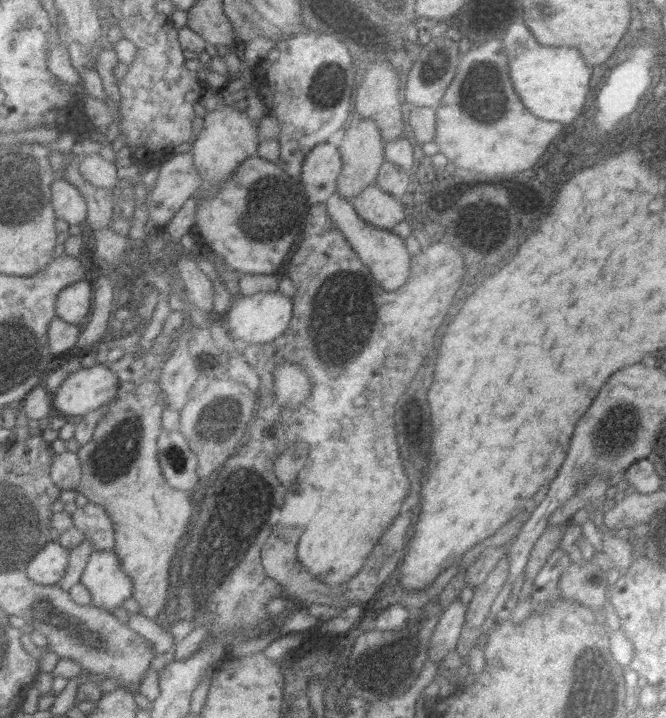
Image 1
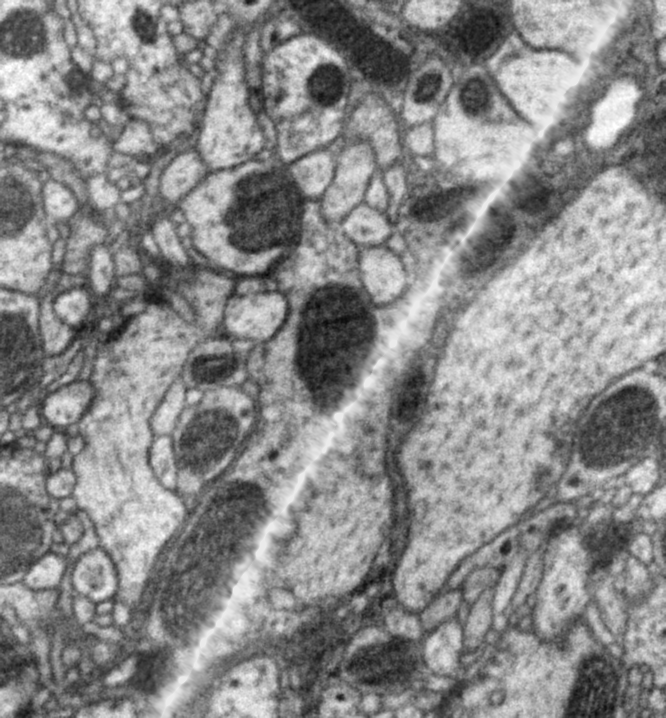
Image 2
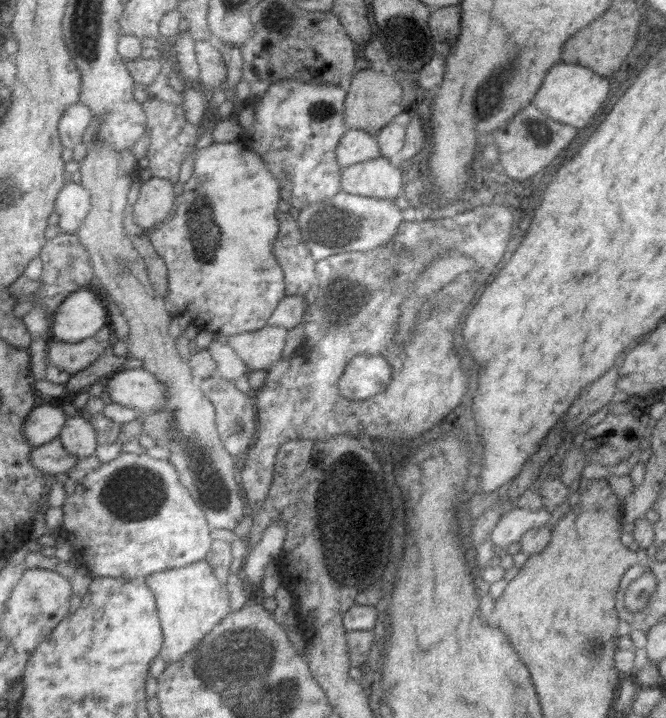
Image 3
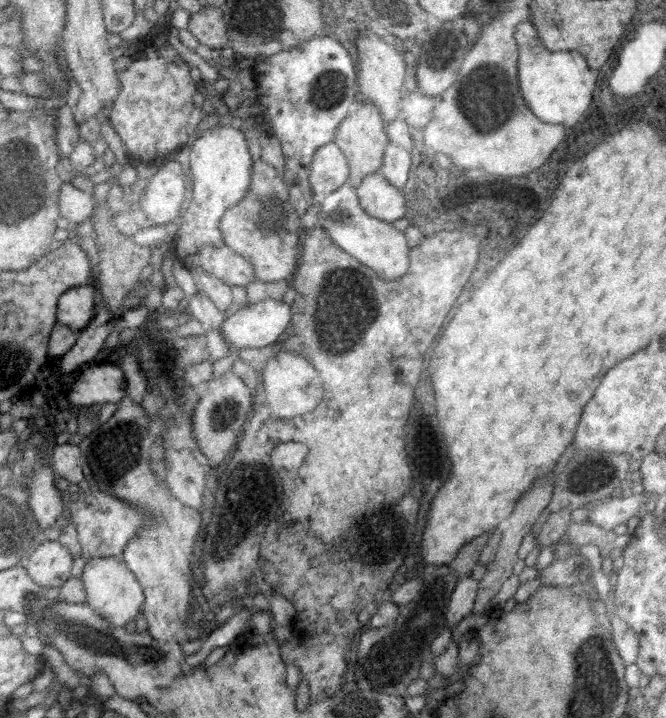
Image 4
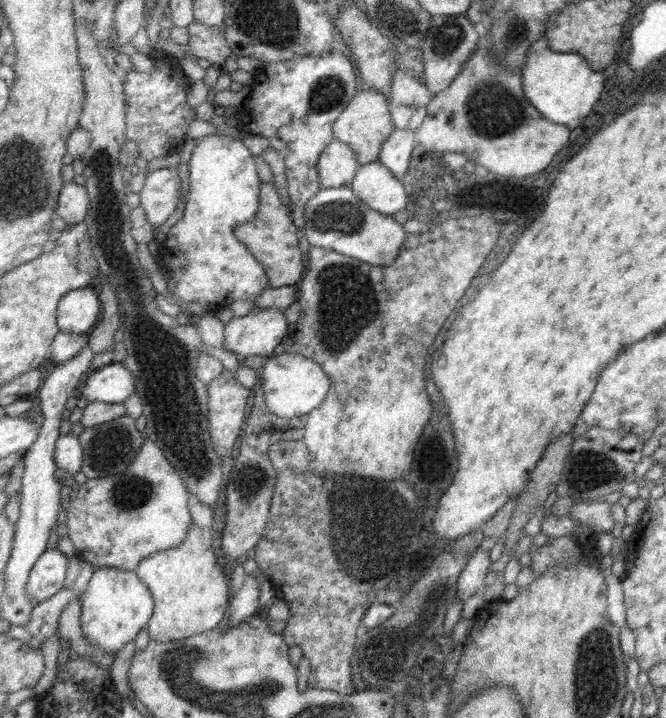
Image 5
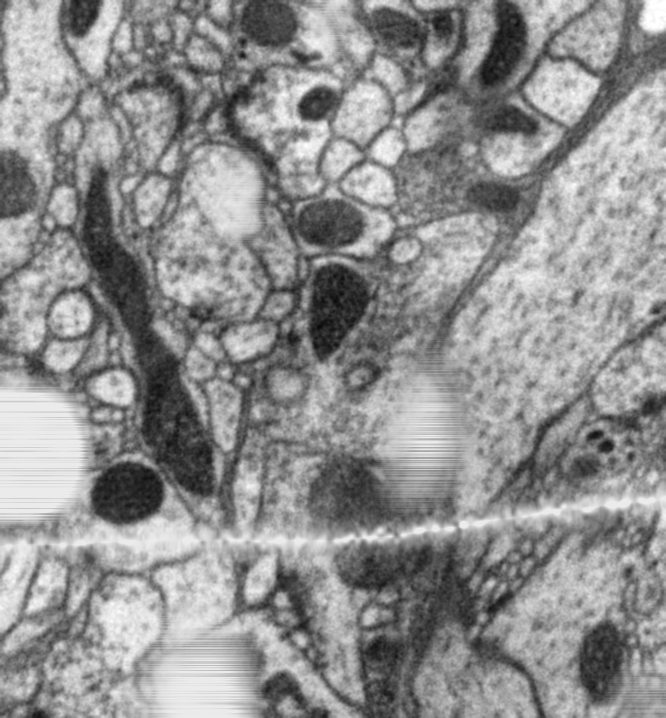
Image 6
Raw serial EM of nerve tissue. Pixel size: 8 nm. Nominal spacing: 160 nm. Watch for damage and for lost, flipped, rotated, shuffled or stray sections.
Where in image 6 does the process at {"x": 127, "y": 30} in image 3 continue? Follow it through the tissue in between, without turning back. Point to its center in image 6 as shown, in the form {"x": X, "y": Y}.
{"x": 155, "y": 0}

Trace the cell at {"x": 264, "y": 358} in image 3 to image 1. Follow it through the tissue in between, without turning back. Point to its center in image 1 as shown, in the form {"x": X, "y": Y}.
{"x": 258, "y": 319}

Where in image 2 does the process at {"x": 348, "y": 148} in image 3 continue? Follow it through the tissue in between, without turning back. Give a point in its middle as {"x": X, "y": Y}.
{"x": 312, "y": 174}

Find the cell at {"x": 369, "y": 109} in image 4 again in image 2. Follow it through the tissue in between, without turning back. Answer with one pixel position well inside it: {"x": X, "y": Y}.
{"x": 355, "y": 166}

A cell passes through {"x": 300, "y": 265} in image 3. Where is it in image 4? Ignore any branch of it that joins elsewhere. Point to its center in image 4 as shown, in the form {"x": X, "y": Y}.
{"x": 263, "y": 228}

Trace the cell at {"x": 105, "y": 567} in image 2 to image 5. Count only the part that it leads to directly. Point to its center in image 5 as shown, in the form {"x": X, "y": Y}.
{"x": 116, "y": 605}

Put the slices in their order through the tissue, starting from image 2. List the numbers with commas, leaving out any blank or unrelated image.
2, 1, 4, 5, 6, 3

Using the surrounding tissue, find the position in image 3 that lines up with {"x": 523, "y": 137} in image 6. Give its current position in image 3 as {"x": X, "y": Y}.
{"x": 530, "y": 136}

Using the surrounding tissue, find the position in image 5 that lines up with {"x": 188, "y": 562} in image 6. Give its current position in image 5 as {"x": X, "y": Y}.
{"x": 181, "y": 564}

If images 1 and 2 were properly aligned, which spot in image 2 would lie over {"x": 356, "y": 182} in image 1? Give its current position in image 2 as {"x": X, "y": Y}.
{"x": 352, "y": 188}

